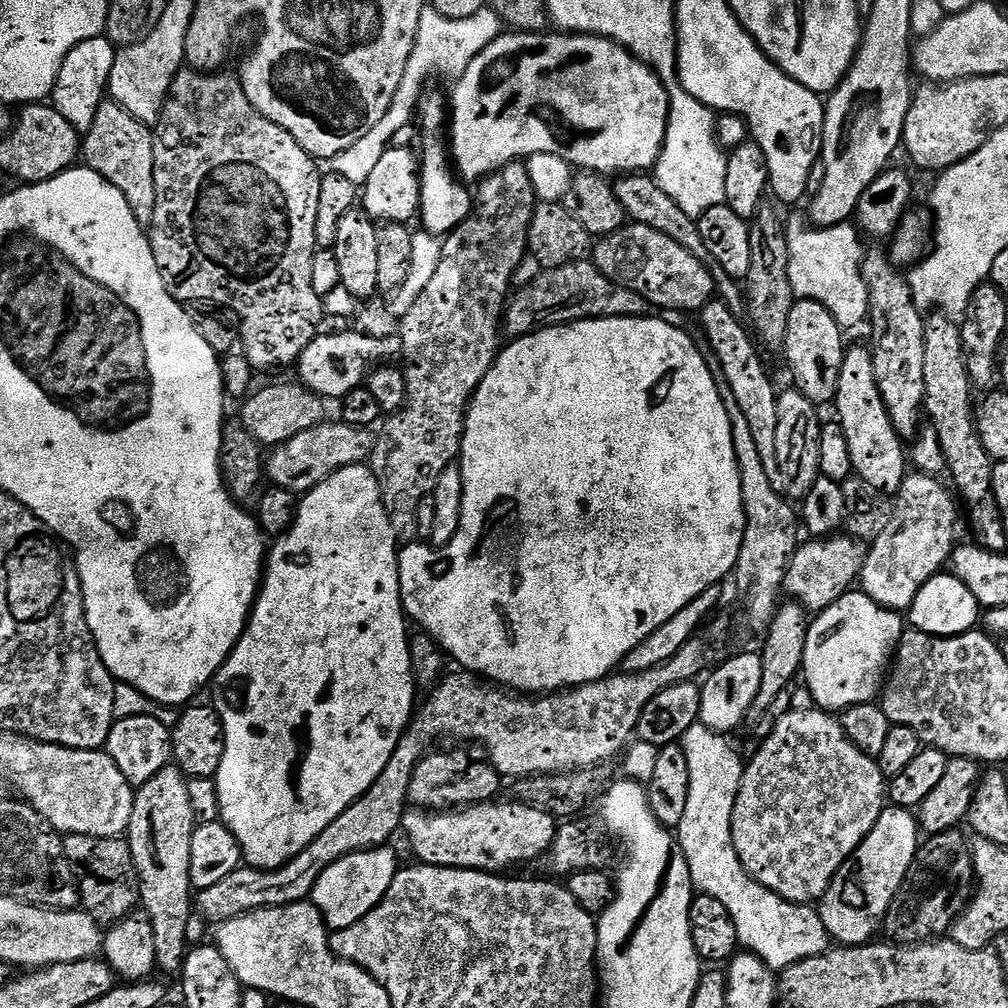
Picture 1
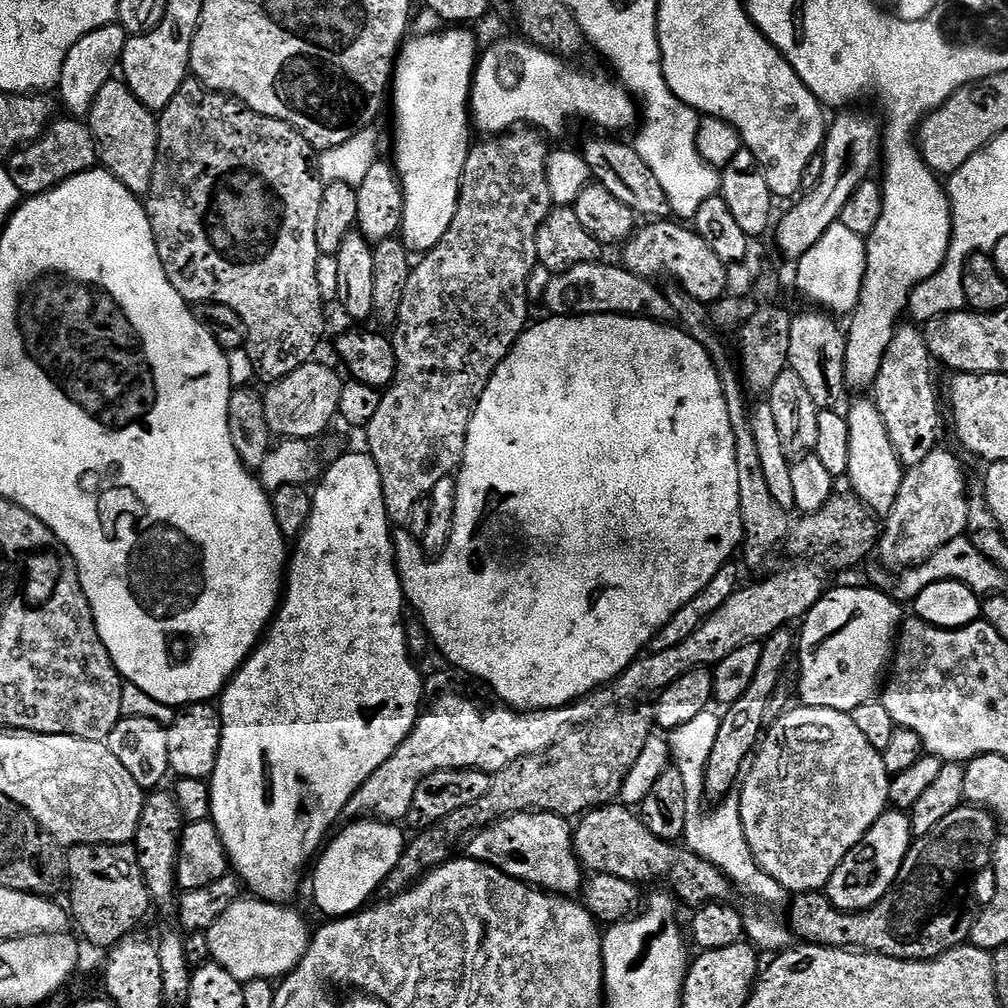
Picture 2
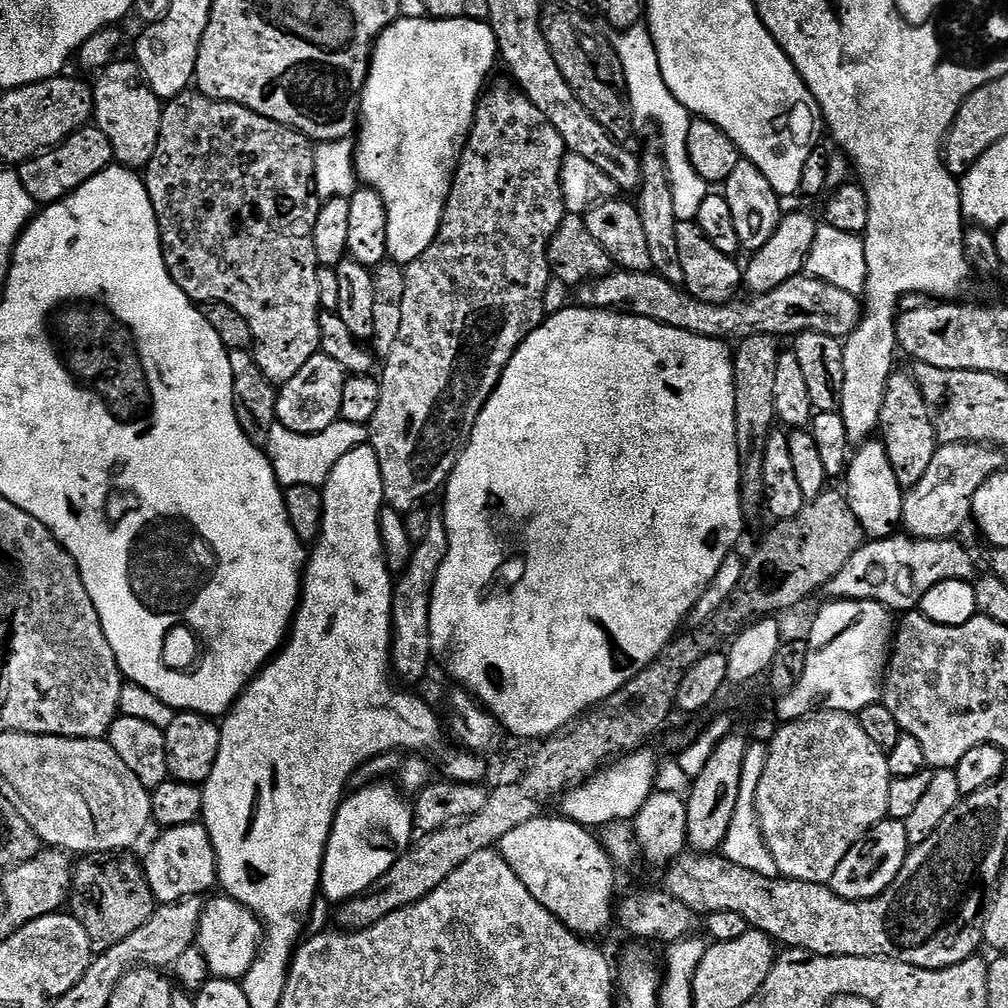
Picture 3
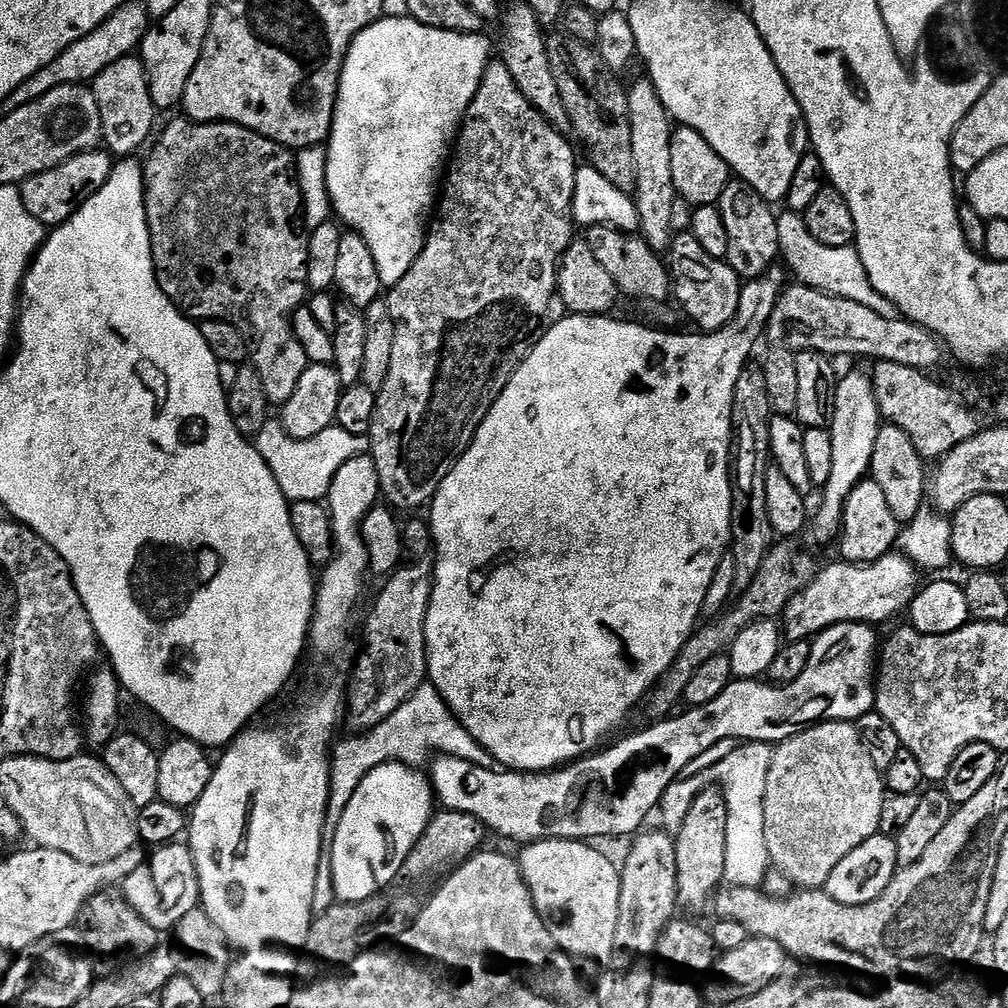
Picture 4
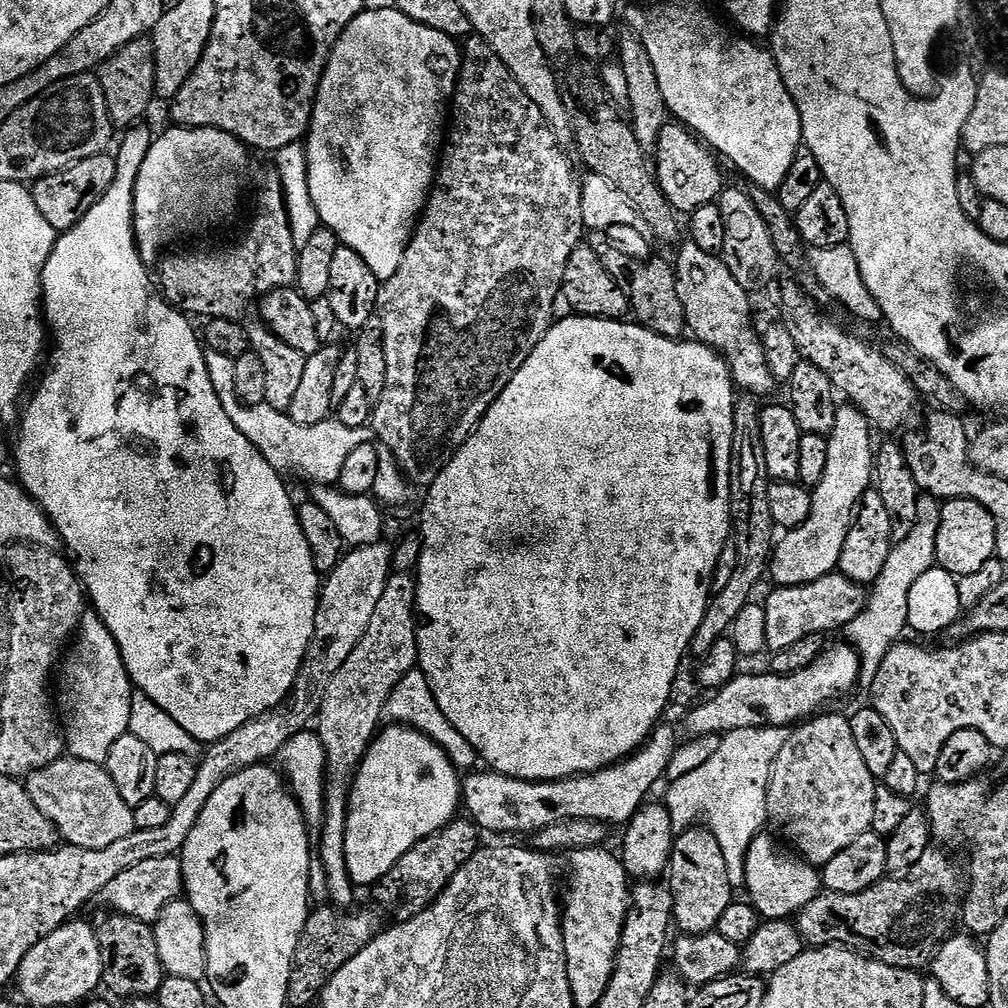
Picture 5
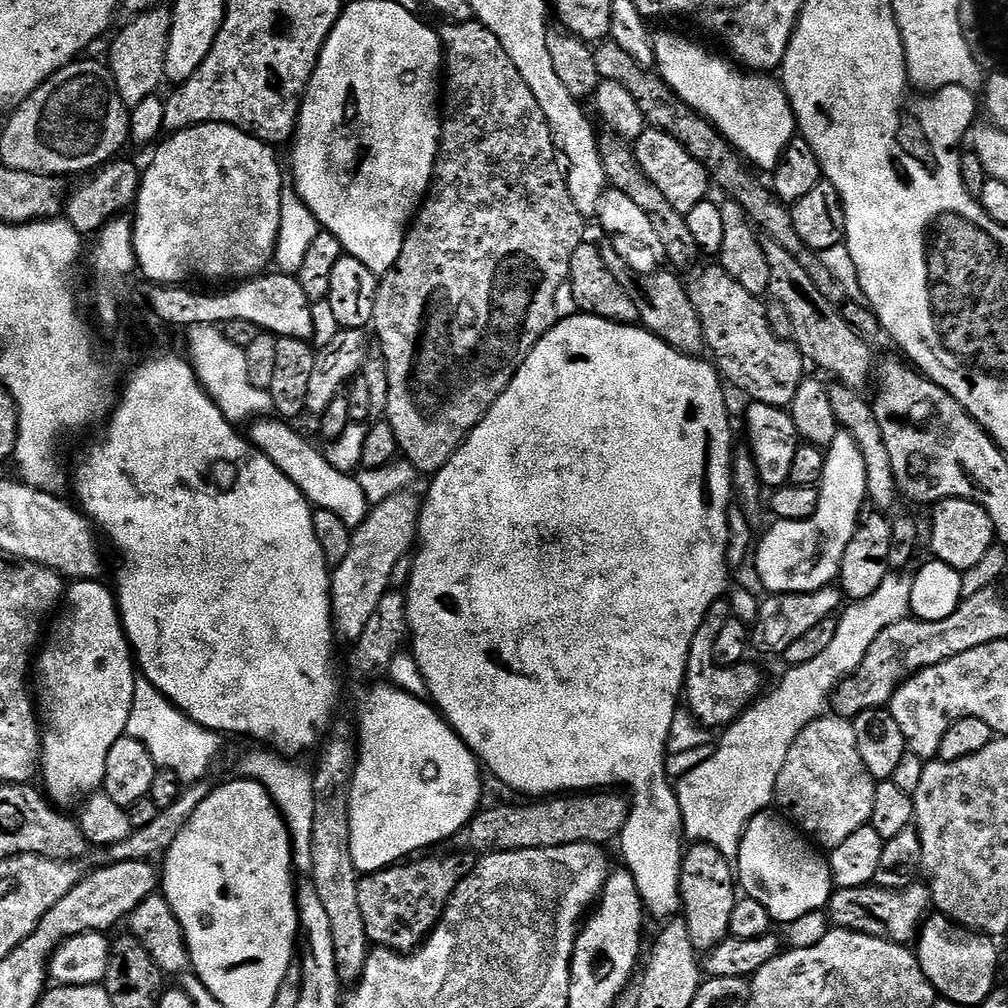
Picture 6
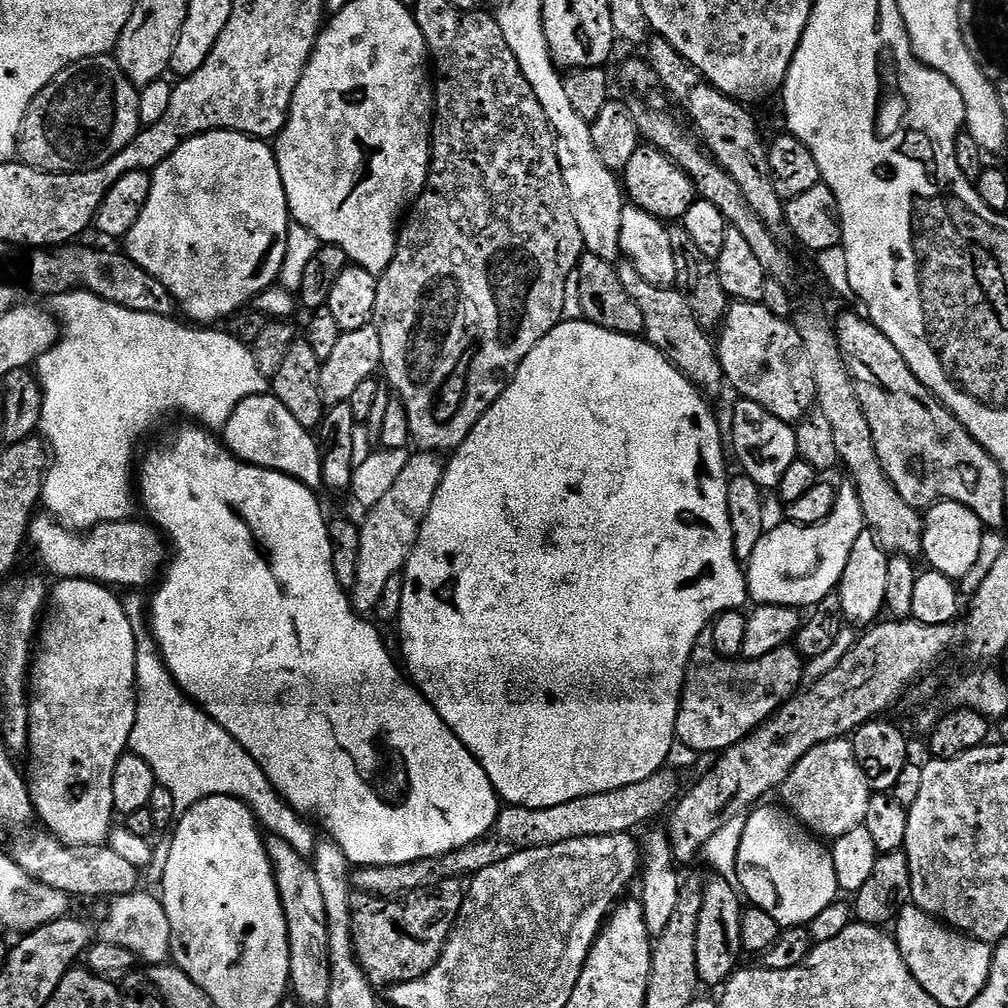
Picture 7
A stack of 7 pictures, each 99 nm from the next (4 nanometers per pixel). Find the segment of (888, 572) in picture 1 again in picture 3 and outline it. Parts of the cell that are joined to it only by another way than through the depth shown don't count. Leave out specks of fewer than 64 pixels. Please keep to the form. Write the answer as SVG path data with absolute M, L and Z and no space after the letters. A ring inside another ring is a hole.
M940 444L926 474L922 474L922 478L913 488L905 491L903 531L917 540L947 540L950 534L956 534L960 524L966 523L967 520L969 523L972 516L972 499L978 486L982 486L982 482L989 480L995 472L1001 471L1000 456L999 451L979 444Z

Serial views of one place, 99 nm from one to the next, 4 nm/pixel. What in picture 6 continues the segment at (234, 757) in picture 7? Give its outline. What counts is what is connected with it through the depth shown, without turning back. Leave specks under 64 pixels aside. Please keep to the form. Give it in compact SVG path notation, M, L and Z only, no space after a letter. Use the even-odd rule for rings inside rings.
M141 679L134 690L134 706L130 710L127 735L133 736L154 758L157 769L174 770L181 785L199 784L212 768L212 763L220 756L221 737L194 722L182 710L175 708L156 687L146 679ZM275 750L252 752L240 764L239 775L245 780L258 782L272 795L281 816L288 823L288 833L292 835L292 862L297 873L310 874L314 870L314 782L313 773L295 759Z

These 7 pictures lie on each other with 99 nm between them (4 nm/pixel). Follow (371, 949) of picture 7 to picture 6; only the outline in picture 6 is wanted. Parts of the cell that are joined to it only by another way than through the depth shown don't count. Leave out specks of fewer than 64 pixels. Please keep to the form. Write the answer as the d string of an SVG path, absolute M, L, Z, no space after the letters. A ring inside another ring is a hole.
M453 851L451 855L432 856L429 860L412 858L399 866L361 875L358 903L362 905L366 934L373 945L411 954L427 940L443 918L454 890L476 868L477 857L473 853Z

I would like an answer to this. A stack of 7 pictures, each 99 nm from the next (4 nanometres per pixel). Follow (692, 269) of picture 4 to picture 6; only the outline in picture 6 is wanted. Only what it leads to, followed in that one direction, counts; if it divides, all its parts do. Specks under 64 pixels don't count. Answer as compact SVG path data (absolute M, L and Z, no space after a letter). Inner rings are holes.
M719 266L704 268L690 280L692 305L704 327L704 343L707 351L712 352L711 359L722 373L729 385L733 384L740 392L748 392L748 400L757 404L769 404L775 408L787 409L794 402L794 394L798 394L798 386L806 378L805 359L800 355L795 343L780 340L768 321L768 308L761 297L750 294L750 290L742 290L730 274Z

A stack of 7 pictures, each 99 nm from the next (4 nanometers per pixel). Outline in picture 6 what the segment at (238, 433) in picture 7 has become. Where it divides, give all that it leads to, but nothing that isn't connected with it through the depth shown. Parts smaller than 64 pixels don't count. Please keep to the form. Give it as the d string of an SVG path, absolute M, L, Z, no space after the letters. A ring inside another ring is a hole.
M262 418L251 425L251 428L253 427L252 433L250 433L252 443L260 451L266 453L267 457L286 473L291 481L295 482L300 492L307 497L313 507L338 514L348 528L353 530L359 528L368 516L370 505L357 477L338 470L329 462L325 453L319 452L302 435L286 425L289 423L278 418L272 419Z

